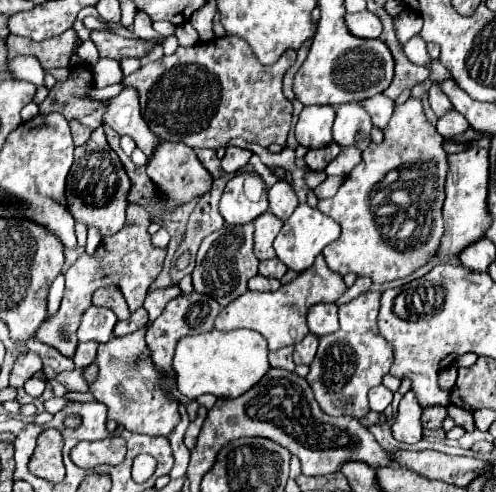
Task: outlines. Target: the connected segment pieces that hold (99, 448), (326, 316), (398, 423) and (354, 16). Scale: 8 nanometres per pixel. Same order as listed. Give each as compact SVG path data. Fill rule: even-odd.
M108 437L100 441L82 441L70 453L74 465L94 469L98 465L120 465L126 457L126 441L122 437Z
M318 303L308 313L308 327L316 337L338 331L338 307L334 303Z
M408 391L399 403L398 417L390 425L392 437L396 441L414 445L423 437L422 407L416 399L414 391Z
M344 13L346 29L354 37L360 39L378 39L382 33L382 23L376 15L362 15L362 13Z

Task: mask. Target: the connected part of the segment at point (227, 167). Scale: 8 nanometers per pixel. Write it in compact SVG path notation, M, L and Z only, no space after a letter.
M228 147L226 149L226 157L222 159L222 169L224 171L230 171L230 173L236 173L236 171L240 171L248 163L250 157L252 157L252 153L246 151L246 149Z

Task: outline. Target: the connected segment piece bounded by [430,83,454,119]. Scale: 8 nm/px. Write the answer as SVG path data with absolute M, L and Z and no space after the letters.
M436 83L430 87L430 105L432 105L432 109L434 109L434 113L436 113L438 119L440 119L444 113L448 113L448 111L454 109L452 103L450 103L450 99L442 93L442 89L438 89Z

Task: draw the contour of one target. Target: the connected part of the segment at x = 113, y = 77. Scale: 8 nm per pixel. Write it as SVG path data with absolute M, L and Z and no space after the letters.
M100 59L96 63L96 67L92 69L92 79L94 79L94 87L98 87L98 89L120 83L122 71L118 69L118 61L116 59Z

